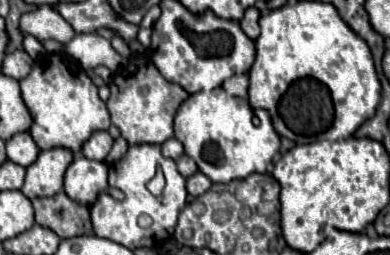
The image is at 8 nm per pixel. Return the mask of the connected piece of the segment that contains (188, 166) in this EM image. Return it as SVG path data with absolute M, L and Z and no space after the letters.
M182 155L182 159L178 159L176 165L178 165L178 171L180 171L184 177L190 177L192 173L198 171L198 165L196 165L194 159L190 159L188 155Z

